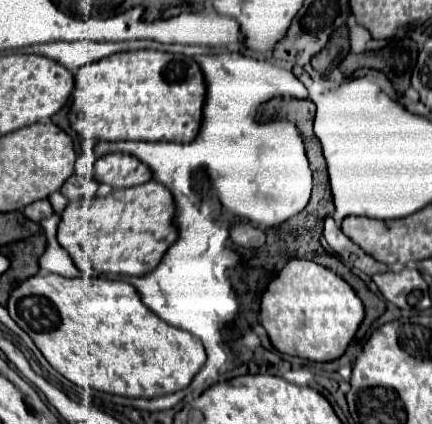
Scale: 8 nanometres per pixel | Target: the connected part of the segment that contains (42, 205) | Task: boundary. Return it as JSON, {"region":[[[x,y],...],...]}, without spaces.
{"region":[[[39,200],[39,202],[29,204],[29,206],[23,210],[23,214],[25,214],[25,218],[29,218],[29,220],[33,220],[33,222],[41,222],[43,218],[49,218],[49,216],[53,214],[53,208],[51,208],[51,204],[49,204],[47,200]]]}

